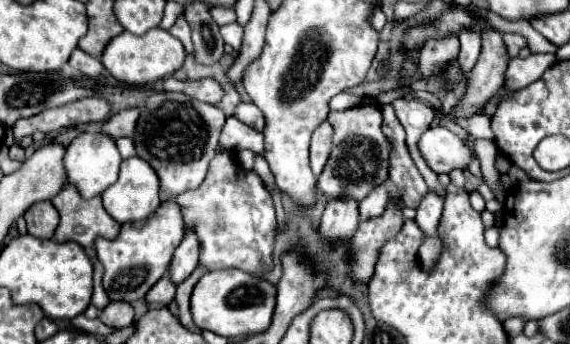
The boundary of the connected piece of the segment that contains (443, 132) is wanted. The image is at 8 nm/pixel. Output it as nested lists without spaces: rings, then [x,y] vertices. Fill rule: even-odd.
[[[441,126],[425,130],[419,140],[419,150],[427,160],[429,168],[437,174],[449,174],[455,168],[467,170],[469,164],[477,158],[475,152],[463,140],[459,140],[459,136]]]

